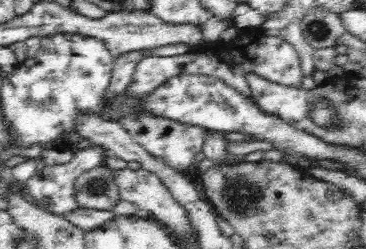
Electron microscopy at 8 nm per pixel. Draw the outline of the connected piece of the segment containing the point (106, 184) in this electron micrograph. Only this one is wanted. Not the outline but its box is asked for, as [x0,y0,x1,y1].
[74,165,121,210]

